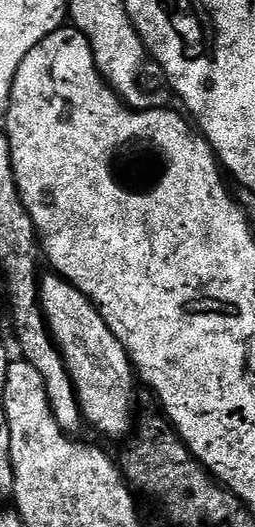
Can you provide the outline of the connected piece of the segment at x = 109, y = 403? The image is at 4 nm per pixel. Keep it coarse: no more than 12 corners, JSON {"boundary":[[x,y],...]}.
{"boundary":[[62,275],[39,305],[84,420],[126,436],[137,372],[101,313]]}

